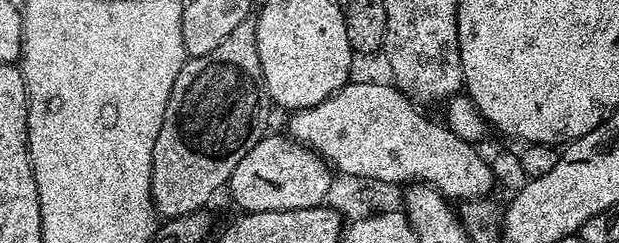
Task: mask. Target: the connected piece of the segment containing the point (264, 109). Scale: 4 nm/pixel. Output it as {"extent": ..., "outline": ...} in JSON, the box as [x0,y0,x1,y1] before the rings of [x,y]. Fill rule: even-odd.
{"extent":[150,17,272,220],"outline":[[[253,17],[245,18],[239,26],[232,31],[222,43],[213,50],[208,52],[208,56],[200,56],[199,58],[190,58],[182,66],[181,72],[176,76],[176,84],[172,84],[172,96],[168,96],[168,108],[164,116],[164,124],[160,128],[160,132],[156,136],[156,148],[152,148],[152,180],[150,181],[150,195],[154,197],[154,209],[163,219],[169,220],[176,217],[183,217],[185,214],[191,214],[197,210],[209,207],[211,204],[210,197],[217,192],[218,189],[225,187],[230,181],[230,174],[236,168],[236,164],[240,164],[240,160],[244,160],[244,156],[248,156],[248,152],[255,146],[261,138],[267,137],[268,130],[266,125],[270,122],[270,110],[272,111],[272,103],[270,96],[266,92],[264,84],[264,76],[260,68],[260,52],[256,48],[256,28],[257,21]]]}

